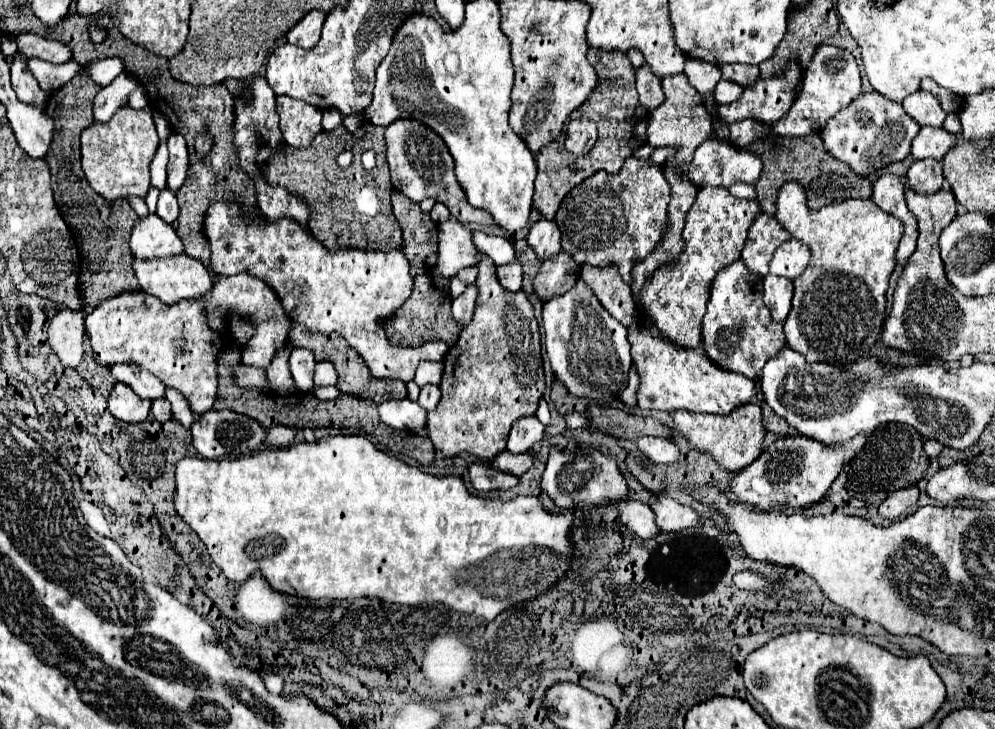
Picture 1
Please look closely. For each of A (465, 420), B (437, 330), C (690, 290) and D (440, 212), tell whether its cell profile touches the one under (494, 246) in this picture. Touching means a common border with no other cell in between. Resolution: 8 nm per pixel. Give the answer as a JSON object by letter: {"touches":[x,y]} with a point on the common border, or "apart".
{"A":{"touches":[489,257]},"B":"apart","C":"apart","D":"apart"}

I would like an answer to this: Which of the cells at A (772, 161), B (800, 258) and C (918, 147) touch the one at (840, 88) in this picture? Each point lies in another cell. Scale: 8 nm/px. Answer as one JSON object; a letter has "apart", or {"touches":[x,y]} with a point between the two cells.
{"A":{"touches":[795,136]},"B":"apart","C":"apart"}

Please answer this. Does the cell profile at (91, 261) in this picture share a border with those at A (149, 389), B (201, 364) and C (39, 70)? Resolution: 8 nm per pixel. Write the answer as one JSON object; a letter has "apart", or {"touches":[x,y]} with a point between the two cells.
{"A":"apart","B":{"touches":[113,295]},"C":{"touches":[65,83]}}

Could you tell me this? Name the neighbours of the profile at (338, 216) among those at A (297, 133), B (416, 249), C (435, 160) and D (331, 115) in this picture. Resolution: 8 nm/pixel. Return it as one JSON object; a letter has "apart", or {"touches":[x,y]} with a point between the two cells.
{"A":{"touches":[308,145]},"B":{"touches":[397,219]},"C":{"touches":[386,159]},"D":{"touches":[332,129]}}

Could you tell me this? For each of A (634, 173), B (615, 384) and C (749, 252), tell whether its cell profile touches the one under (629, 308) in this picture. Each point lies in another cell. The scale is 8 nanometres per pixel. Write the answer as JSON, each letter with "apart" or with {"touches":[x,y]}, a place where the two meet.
{"A":{"touches":[605,266]},"B":{"touches":[601,303]},"C":"apart"}

